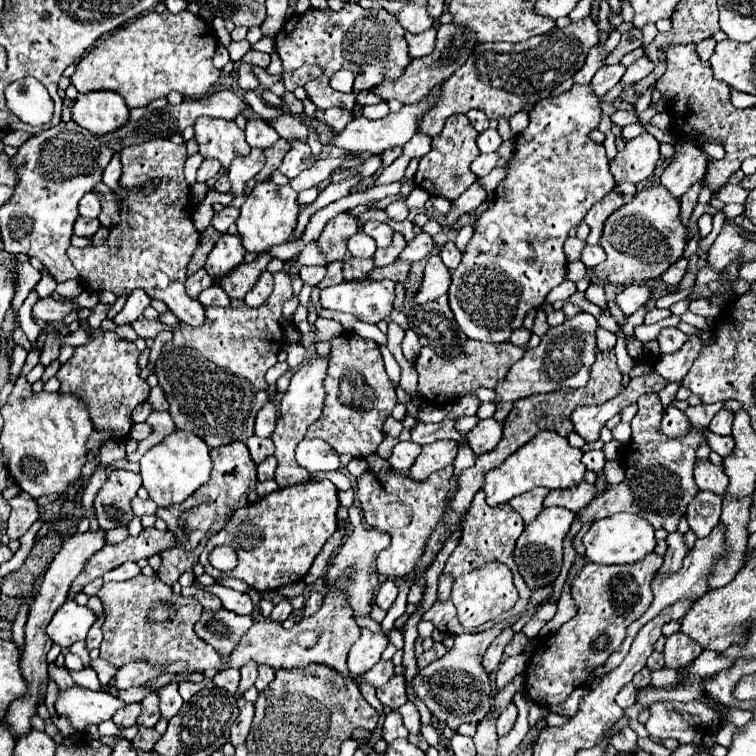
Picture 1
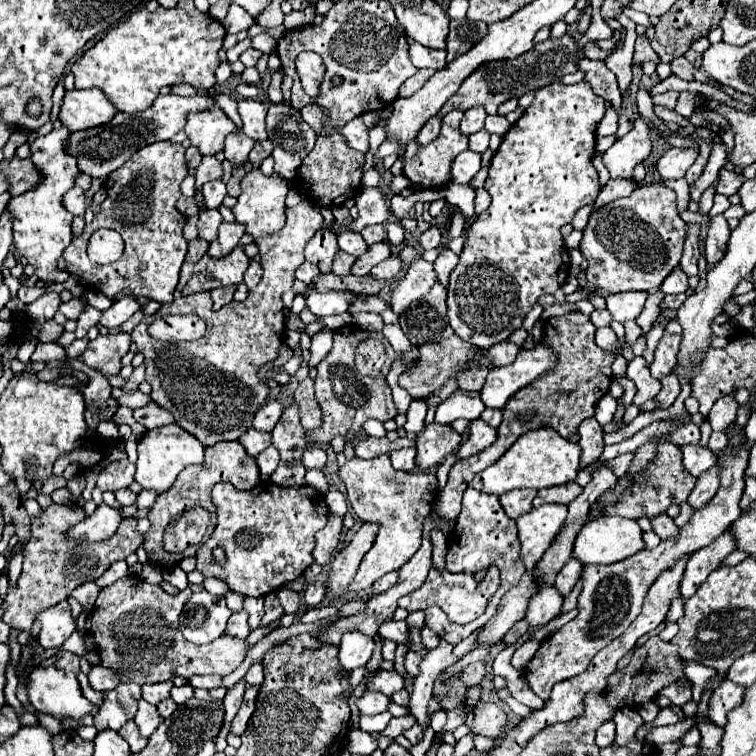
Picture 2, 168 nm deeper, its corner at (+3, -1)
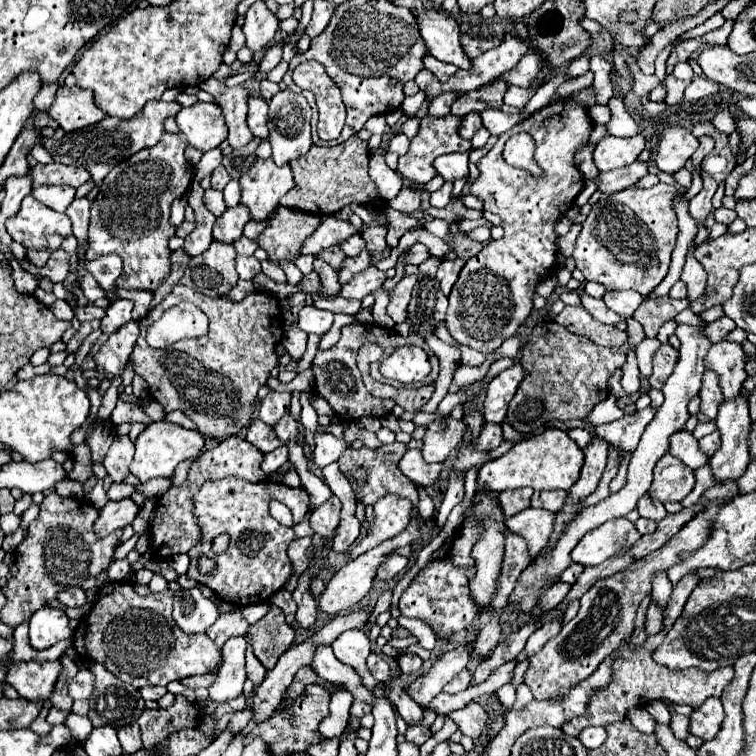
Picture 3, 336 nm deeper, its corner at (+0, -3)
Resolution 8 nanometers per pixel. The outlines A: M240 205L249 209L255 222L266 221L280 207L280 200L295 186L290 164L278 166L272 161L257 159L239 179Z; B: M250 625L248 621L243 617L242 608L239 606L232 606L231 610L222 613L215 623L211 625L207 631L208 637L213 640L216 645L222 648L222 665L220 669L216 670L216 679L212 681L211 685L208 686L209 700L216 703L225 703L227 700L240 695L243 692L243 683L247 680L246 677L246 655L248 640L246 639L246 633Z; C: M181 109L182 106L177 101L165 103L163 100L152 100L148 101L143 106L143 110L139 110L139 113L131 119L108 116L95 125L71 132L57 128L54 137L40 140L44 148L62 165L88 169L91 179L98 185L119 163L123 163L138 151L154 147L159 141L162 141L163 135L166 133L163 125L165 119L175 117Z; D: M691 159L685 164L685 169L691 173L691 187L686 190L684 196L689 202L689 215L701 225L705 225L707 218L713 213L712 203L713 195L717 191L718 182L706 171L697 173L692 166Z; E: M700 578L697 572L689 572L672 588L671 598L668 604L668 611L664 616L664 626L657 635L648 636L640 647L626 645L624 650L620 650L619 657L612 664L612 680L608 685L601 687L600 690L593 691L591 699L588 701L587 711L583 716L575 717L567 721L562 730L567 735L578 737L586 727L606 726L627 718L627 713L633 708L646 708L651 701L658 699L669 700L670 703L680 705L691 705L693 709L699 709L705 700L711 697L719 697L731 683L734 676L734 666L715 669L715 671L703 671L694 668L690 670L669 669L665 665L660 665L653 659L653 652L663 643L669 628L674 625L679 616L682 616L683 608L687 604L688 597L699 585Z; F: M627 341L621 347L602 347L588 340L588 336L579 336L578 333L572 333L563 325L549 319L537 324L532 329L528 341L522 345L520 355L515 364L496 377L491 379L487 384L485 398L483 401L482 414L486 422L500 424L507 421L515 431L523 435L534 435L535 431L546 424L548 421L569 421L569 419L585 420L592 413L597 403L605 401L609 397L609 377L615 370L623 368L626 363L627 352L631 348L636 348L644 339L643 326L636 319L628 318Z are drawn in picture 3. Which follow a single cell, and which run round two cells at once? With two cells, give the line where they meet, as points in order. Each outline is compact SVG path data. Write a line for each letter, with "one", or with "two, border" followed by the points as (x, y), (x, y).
A: one
B: two, border (245, 636), (243, 634), (231, 636), (222, 645), (222, 648)
C: one
D: two, border (700, 174), (702, 187), (689, 202)
E: one
F: two, border (517, 361), (525, 371), (525, 374), (507, 406), (506, 419)

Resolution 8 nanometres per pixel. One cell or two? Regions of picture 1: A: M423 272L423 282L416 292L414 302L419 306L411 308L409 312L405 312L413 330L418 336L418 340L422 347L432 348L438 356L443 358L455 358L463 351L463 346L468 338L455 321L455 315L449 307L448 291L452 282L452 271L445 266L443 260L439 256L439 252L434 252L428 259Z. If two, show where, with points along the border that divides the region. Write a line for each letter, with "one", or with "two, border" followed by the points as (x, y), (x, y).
A: two, border (447, 295), (441, 295), (432, 301), (419, 305)

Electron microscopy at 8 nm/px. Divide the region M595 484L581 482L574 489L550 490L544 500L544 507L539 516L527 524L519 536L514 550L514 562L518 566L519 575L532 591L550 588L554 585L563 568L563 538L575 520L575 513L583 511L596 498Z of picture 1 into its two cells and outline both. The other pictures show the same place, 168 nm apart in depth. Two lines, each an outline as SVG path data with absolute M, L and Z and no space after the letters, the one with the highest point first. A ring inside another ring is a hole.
M581 482L574 489L550 490L544 500L544 507L567 508L570 512L583 511L586 506L596 498L595 484Z
M543 507L539 516L527 524L519 536L514 550L514 562L518 566L519 575L532 591L550 588L554 585L563 568L563 538L575 520L575 513L567 508Z

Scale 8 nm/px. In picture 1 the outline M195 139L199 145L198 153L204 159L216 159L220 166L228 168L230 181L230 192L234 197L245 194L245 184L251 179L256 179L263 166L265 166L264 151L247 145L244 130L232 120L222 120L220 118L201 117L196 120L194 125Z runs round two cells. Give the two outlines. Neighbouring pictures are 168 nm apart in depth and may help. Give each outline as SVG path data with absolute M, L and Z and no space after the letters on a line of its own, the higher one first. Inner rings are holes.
M201 117L194 125L198 153L204 159L216 159L223 168L231 167L237 157L247 157L251 147L247 145L244 130L232 120Z
M253 148L247 157L237 157L228 169L230 192L234 197L245 194L245 184L256 179L263 166L265 166L264 151Z

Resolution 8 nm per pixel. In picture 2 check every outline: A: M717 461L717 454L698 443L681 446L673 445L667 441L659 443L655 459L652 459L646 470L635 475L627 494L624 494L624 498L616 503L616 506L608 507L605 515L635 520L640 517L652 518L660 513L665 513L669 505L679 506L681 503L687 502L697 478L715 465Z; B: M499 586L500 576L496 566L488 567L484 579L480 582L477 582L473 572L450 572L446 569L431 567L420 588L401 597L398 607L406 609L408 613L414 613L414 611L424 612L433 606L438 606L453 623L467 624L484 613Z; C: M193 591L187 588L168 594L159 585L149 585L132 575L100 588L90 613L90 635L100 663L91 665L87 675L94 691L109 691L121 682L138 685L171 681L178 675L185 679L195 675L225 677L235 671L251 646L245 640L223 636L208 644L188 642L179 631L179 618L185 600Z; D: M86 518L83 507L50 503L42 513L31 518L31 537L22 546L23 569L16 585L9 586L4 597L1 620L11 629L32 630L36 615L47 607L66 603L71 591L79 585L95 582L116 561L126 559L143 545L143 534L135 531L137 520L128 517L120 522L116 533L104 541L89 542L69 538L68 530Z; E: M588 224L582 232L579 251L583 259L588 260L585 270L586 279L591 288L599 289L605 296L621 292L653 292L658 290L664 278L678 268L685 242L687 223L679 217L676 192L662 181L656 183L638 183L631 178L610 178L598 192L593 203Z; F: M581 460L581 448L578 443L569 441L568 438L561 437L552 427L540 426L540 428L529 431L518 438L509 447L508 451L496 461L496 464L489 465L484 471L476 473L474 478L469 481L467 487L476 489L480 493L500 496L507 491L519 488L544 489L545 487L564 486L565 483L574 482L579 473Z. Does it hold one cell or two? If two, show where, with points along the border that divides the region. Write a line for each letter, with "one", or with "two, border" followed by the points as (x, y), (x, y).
A: two, border (680, 446), (680, 457), (683, 466), (696, 478)
B: one
C: two, border (99, 663), (111, 669), (121, 681)
D: one
E: two, border (639, 186), (626, 196), (613, 198), (594, 209)
F: one

